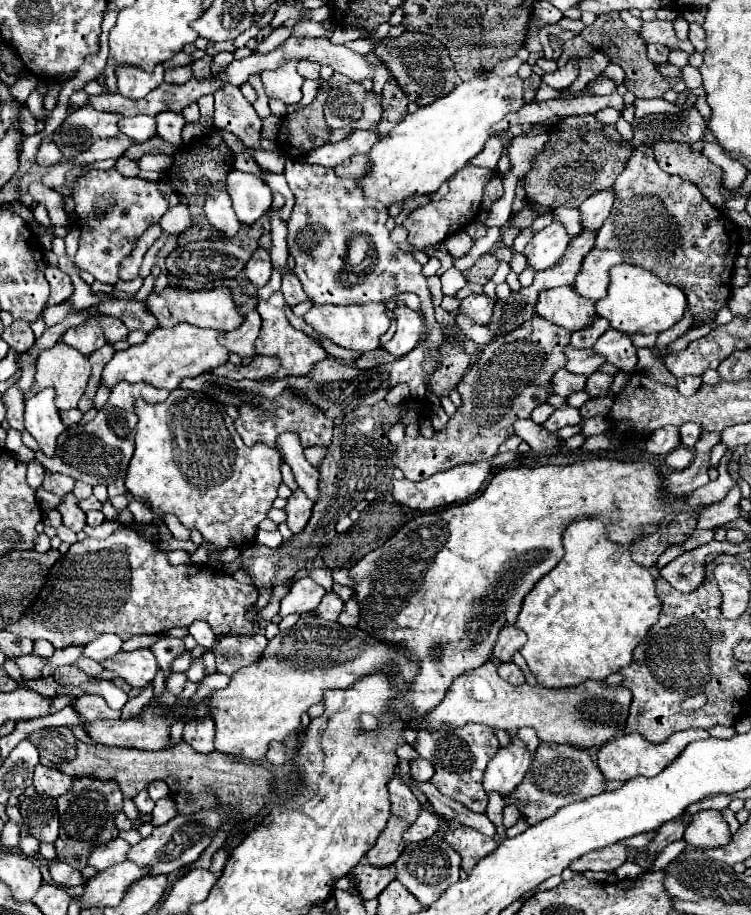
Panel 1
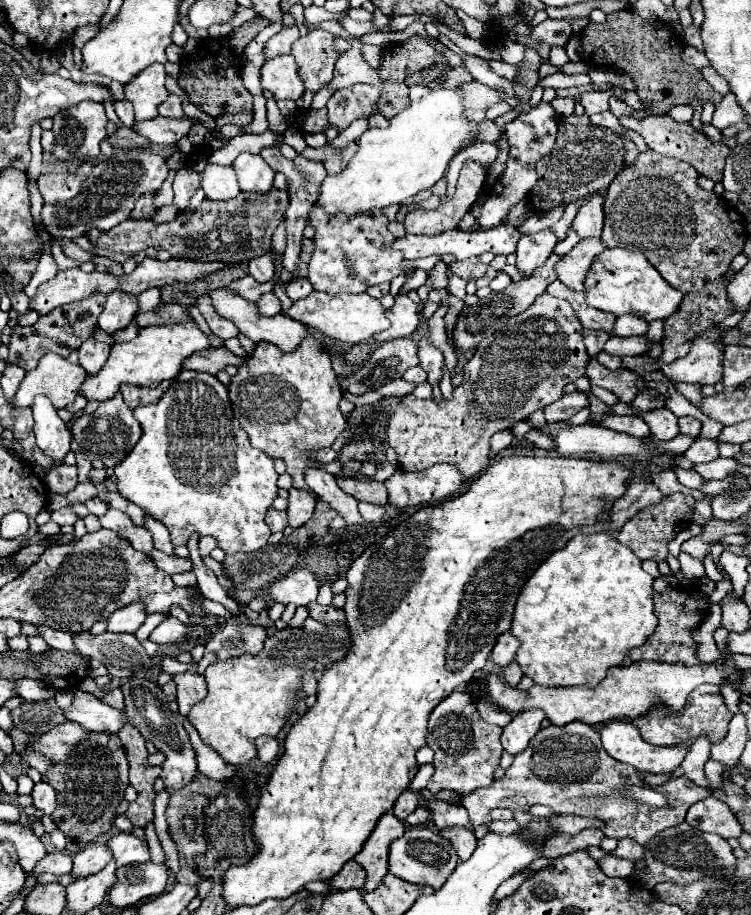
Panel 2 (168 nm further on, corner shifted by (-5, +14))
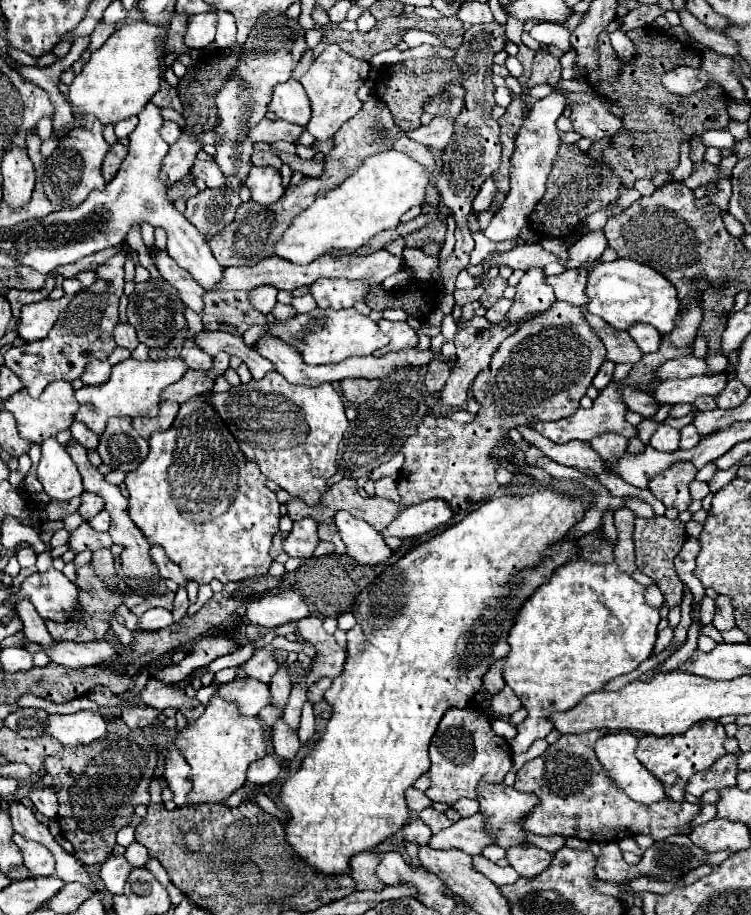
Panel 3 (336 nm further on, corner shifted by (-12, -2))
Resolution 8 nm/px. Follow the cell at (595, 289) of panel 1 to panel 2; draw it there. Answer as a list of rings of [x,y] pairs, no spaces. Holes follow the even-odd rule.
[[[585,238],[581,240],[563,260],[557,264],[559,280],[571,290],[585,290],[585,276],[589,272],[589,264],[593,264],[595,256],[599,256],[607,246],[601,238]]]

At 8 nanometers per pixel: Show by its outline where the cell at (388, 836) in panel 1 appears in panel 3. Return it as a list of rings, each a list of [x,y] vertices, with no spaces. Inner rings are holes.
[[[362,852],[350,860],[350,876],[356,880],[358,890],[380,890],[384,884],[376,878],[376,852]]]

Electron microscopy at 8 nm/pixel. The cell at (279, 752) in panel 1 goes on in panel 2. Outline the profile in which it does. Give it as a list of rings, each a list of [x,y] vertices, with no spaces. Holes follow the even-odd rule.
[[[261,736],[261,740],[257,740],[257,748],[257,756],[261,758],[261,762],[271,762],[279,754],[279,742],[271,736]]]

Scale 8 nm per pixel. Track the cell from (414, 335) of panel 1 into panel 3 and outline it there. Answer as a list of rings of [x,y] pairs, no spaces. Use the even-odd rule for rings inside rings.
[[[378,320],[376,322],[378,328],[390,336],[390,344],[378,352],[374,352],[374,356],[384,356],[392,350],[402,350],[402,348],[412,348],[418,346],[418,336],[416,332],[406,324],[406,322],[388,322],[388,320]]]

